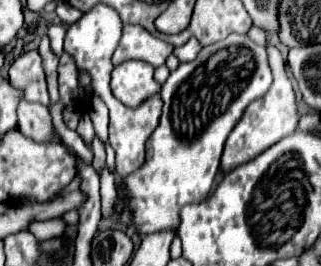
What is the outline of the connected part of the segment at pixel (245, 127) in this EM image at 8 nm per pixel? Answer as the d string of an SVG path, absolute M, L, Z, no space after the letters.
M269 47L267 53L269 53L271 69L273 69L273 85L271 85L267 97L261 97L259 101L253 101L247 107L247 111L241 117L241 121L235 125L235 129L227 137L227 143L225 143L225 149L223 149L223 157L221 157L221 171L223 173L229 173L237 165L243 165L243 163L251 161L253 157L257 157L259 153L269 149L273 143L281 141L285 135L289 135L291 131L297 129L301 113L297 109L293 83L291 83L291 79L285 73L285 61L283 61L281 53L279 53L279 49L275 49L275 47Z

